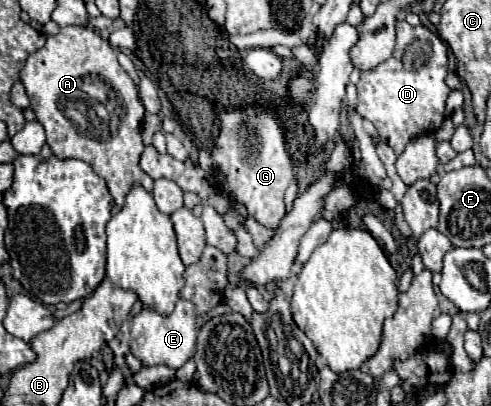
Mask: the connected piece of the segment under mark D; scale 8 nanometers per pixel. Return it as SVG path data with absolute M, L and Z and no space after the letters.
M399 18L399 24L395 26L397 44L391 58L373 70L361 72L361 80L357 84L357 112L371 120L379 136L395 150L395 154L399 154L411 138L437 132L445 120L445 100L451 88L445 84L449 58L447 46L441 38L423 24L411 26L403 18Z

